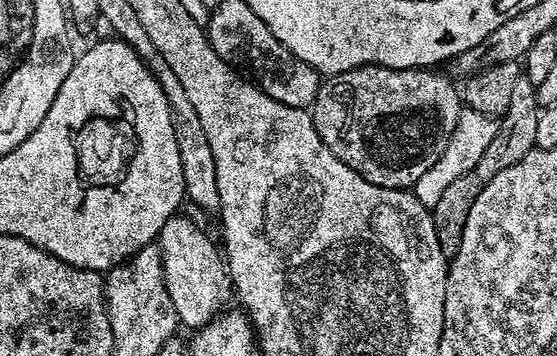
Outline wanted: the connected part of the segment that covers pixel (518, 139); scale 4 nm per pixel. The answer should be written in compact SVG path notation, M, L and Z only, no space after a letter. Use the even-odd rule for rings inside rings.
M523 74L513 85L510 95L510 106L497 123L494 139L490 140L487 148L483 149L481 160L470 173L464 173L442 192L441 199L434 207L431 207L435 232L438 235L439 244L442 245L444 254L449 256L456 253L461 242L462 229L466 224L466 216L470 214L470 207L478 198L479 192L490 180L502 172L503 169L522 160L528 151L537 147L538 120L540 119L540 107L537 104L536 88Z

